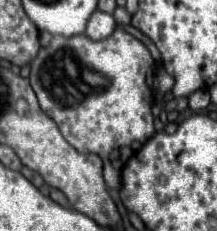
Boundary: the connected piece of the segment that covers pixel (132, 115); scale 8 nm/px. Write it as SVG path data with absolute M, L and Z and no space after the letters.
M116 28L112 36L98 42L86 36L54 36L52 42L32 60L30 84L38 96L40 108L58 124L62 136L78 152L94 152L100 158L106 158L114 148L130 146L132 142L146 142L156 132L150 110L152 74L154 60L150 50L126 30Z

